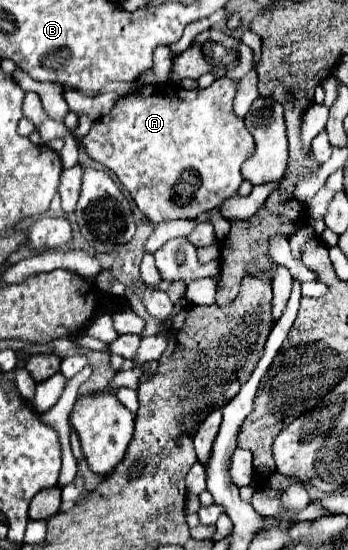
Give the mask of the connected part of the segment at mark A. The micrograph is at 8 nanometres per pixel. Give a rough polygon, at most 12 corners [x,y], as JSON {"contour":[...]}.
{"contour":[[237,82],[145,84],[81,138],[153,224],[237,194]]}

